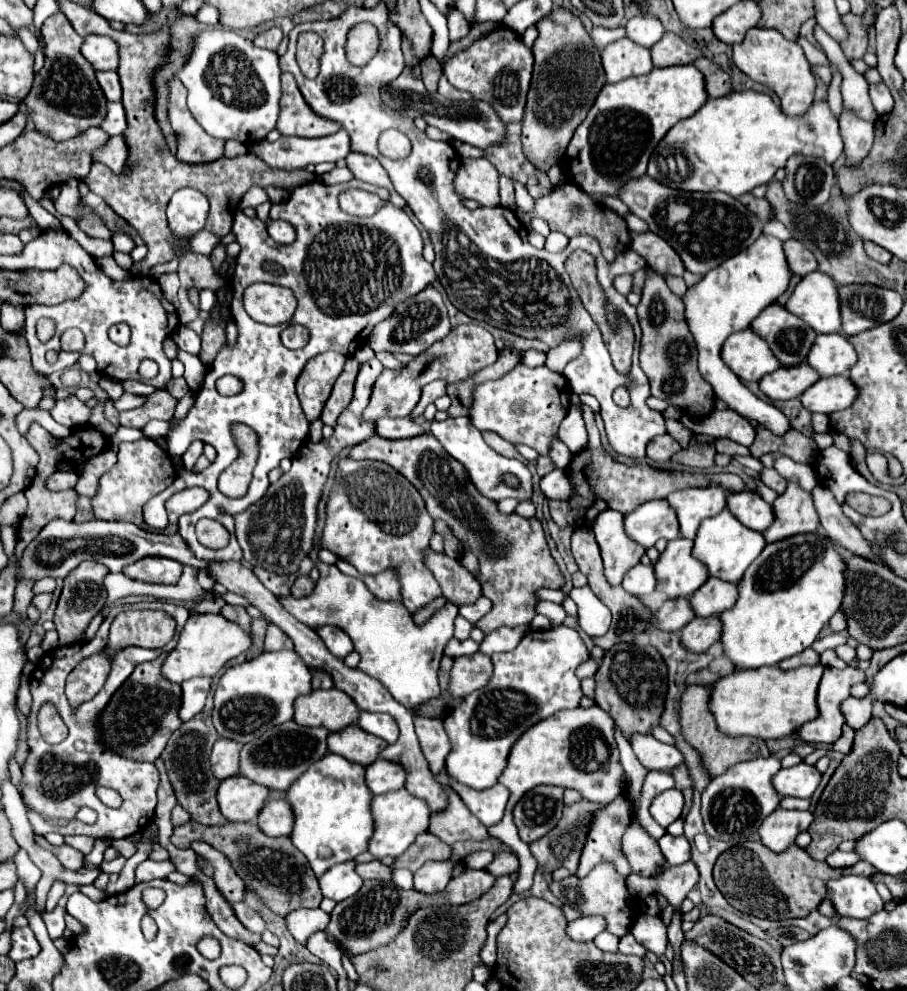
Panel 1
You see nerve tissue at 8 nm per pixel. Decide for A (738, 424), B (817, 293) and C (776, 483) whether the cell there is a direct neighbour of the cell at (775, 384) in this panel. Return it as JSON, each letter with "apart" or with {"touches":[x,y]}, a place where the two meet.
{"A":"apart","B":"apart","C":"apart"}

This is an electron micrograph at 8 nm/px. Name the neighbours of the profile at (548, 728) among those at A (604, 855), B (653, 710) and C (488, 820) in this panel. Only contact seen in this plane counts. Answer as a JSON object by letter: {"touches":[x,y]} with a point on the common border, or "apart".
{"A":{"touches":[614,797]},"B":{"touches":[606,711]},"C":{"touches":[508,792]}}

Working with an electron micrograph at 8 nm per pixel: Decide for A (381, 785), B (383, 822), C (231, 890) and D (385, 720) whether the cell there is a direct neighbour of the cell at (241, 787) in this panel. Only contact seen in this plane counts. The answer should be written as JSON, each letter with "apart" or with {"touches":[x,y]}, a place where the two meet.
{"A":"apart","B":"apart","C":"apart","D":"apart"}

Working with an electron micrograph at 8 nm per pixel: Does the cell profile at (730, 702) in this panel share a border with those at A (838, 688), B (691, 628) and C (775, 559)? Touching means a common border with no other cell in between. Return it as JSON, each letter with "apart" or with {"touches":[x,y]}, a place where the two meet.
{"A":{"touches":[815,701]},"B":"apart","C":{"touches":[756,667]}}

